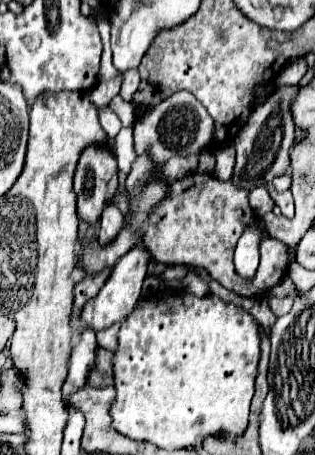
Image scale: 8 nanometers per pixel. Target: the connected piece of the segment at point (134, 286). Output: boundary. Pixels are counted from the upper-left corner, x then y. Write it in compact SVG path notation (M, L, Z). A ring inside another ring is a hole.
M132 248L126 256L122 256L114 264L112 274L108 276L108 282L102 286L98 296L86 302L80 318L94 330L104 330L104 328L112 326L114 322L122 322L122 318L126 318L128 310L132 310L140 298L142 282L148 274L148 262L150 262L150 254L146 252L146 248Z

